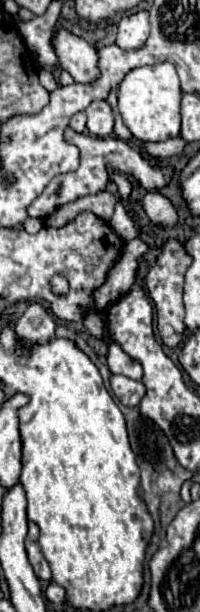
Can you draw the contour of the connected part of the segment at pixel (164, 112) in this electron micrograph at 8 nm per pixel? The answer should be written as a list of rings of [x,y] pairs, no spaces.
[[[157,63],[145,65],[129,71],[125,79],[119,83],[119,113],[125,127],[137,137],[139,141],[167,141],[179,135],[181,119],[179,119],[179,103],[181,103],[181,89],[175,65],[171,63]]]

